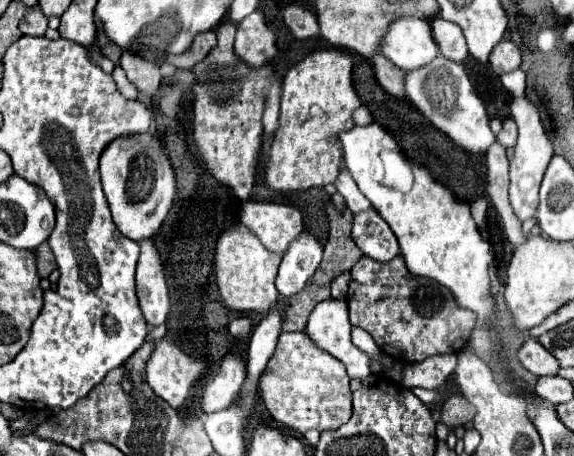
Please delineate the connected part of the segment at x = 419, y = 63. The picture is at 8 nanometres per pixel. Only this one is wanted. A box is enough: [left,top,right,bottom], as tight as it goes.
[381,18,439,72]

